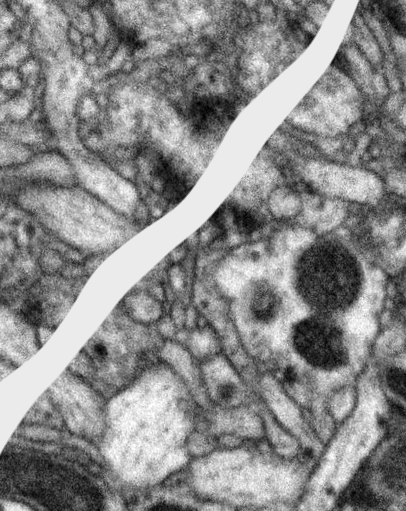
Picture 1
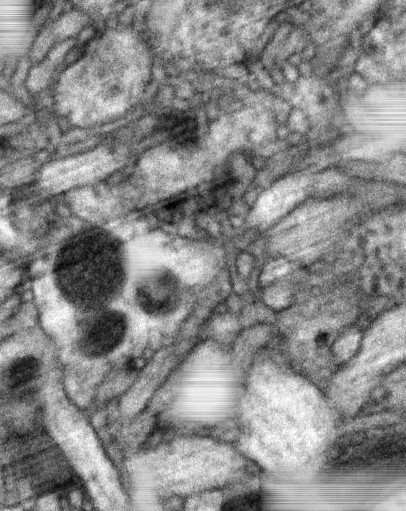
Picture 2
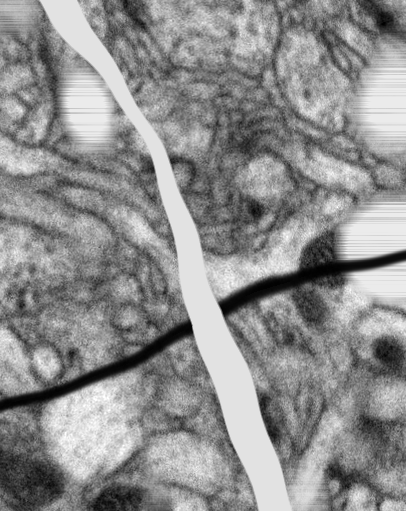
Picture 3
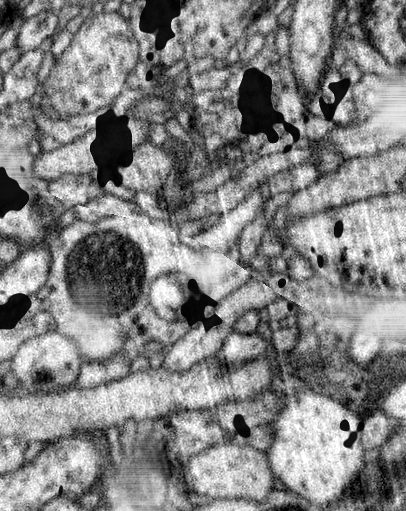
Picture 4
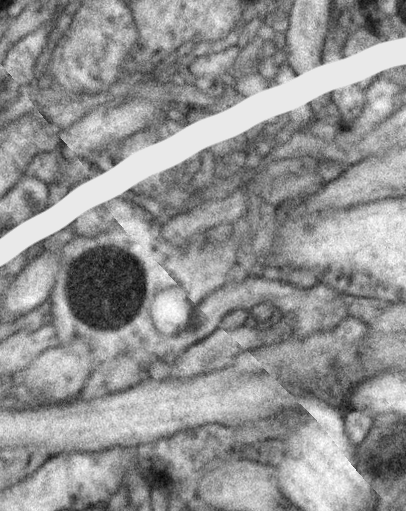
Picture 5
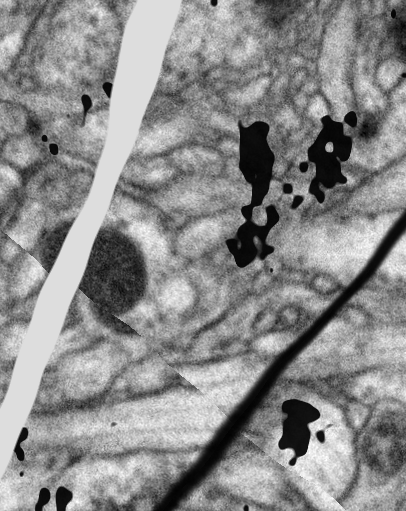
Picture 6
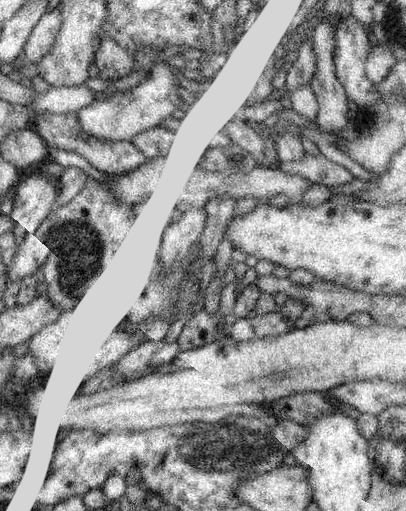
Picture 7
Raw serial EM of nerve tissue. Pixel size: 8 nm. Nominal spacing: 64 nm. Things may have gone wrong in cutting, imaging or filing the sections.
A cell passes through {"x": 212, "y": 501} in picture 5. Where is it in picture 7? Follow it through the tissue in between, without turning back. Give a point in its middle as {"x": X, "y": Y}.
{"x": 285, "y": 493}

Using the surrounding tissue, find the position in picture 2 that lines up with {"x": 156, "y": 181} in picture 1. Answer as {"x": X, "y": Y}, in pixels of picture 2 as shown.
{"x": 237, "y": 190}

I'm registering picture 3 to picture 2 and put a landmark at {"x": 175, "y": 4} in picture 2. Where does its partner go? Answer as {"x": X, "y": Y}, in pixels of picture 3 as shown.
{"x": 251, "y": 3}

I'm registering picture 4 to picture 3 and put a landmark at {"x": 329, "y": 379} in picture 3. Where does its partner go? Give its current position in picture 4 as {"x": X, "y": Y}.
{"x": 99, "y": 403}

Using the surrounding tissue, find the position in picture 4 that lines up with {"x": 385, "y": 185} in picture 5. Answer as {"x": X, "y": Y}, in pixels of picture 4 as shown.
{"x": 378, "y": 180}

